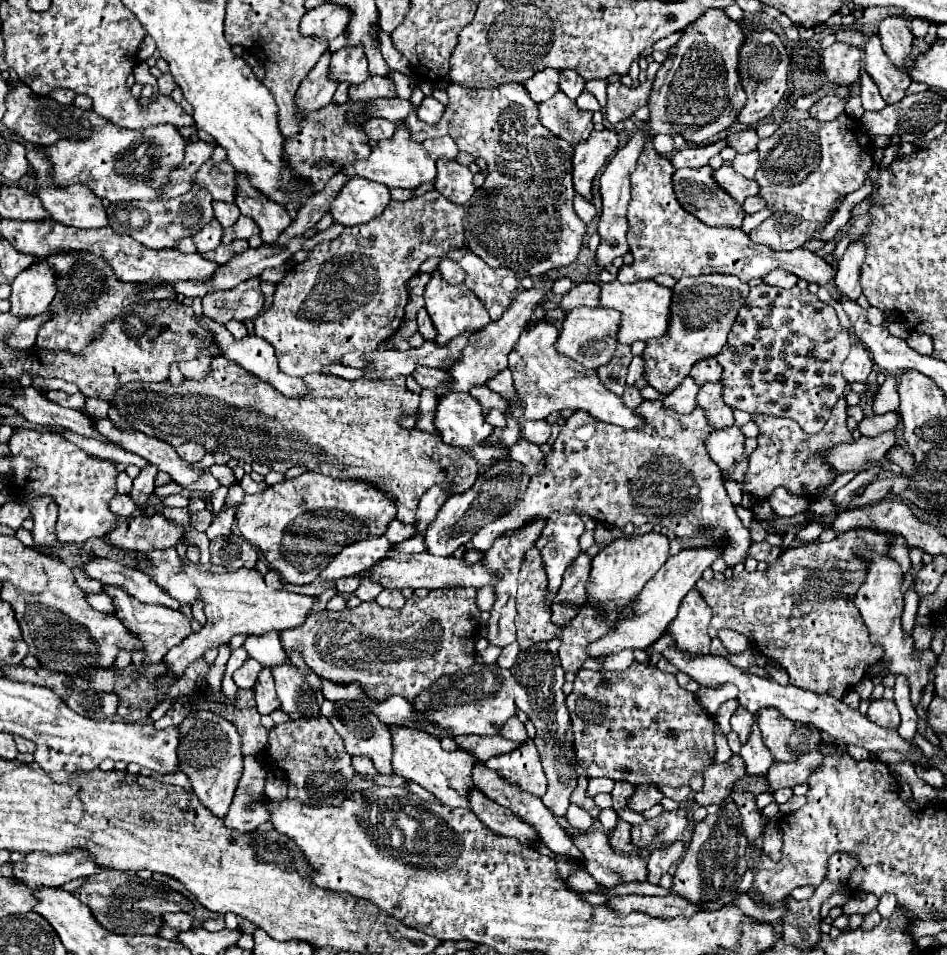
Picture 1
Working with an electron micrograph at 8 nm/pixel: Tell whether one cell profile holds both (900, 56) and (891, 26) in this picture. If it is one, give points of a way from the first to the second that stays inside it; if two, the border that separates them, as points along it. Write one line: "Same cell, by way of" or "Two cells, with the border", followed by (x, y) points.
Same cell, by way of (897, 41)

